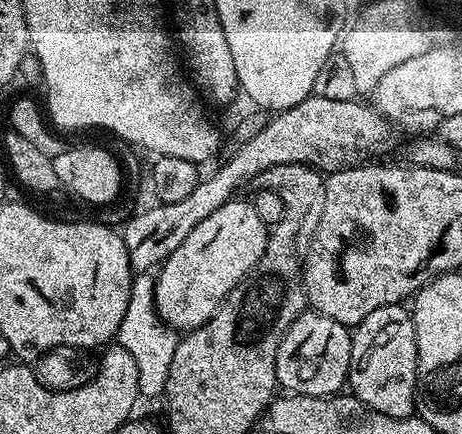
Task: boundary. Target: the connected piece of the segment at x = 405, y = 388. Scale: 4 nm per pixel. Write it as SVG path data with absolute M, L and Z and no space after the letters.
M400 303L383 305L383 309L375 309L375 313L363 317L352 337L348 390L363 405L387 417L410 418L417 394L417 334L410 308Z

